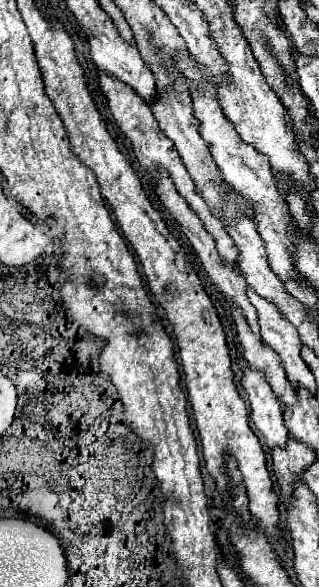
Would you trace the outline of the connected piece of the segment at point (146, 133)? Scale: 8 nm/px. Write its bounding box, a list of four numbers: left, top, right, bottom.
[99,71,233,265]

